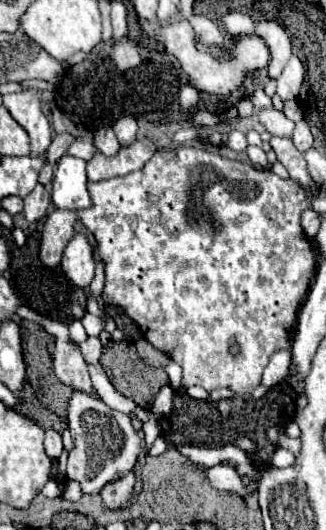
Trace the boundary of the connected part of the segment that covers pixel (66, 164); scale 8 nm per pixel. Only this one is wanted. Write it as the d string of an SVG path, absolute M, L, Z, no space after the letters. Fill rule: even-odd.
M63 155L59 159L53 173L53 203L57 209L67 209L73 213L93 205L87 191L87 173L83 159L69 155Z

